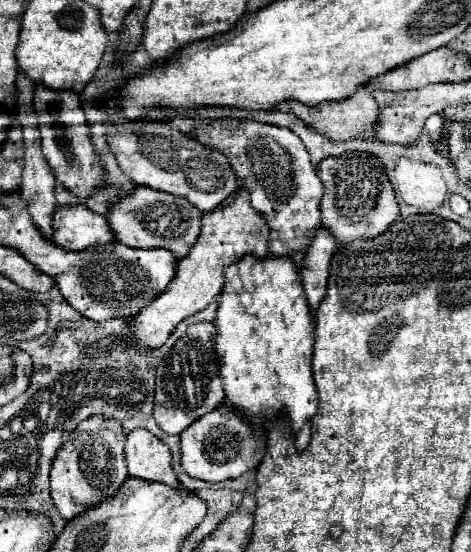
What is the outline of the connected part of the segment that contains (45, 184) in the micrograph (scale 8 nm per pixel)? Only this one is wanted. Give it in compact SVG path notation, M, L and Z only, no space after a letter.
M25 126L23 134L25 134L25 156L23 156L25 166L23 166L21 196L27 202L33 222L39 226L39 230L43 230L47 238L51 238L51 214L57 206L53 196L55 176L41 152L39 126Z

